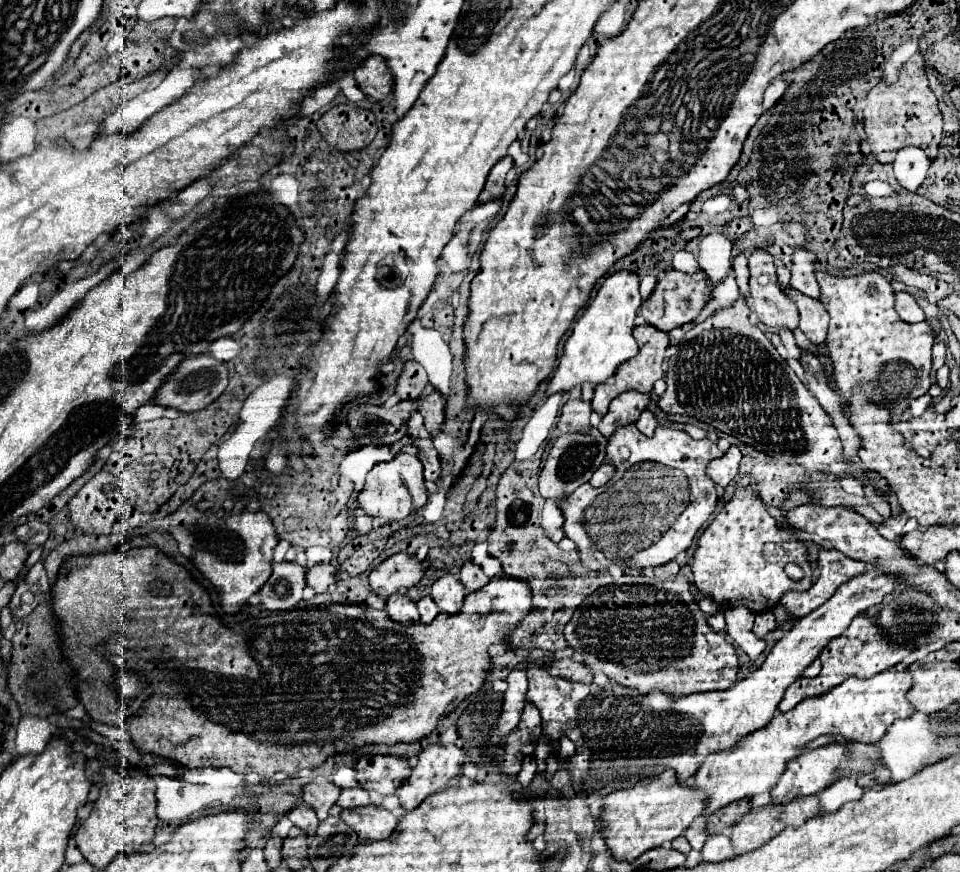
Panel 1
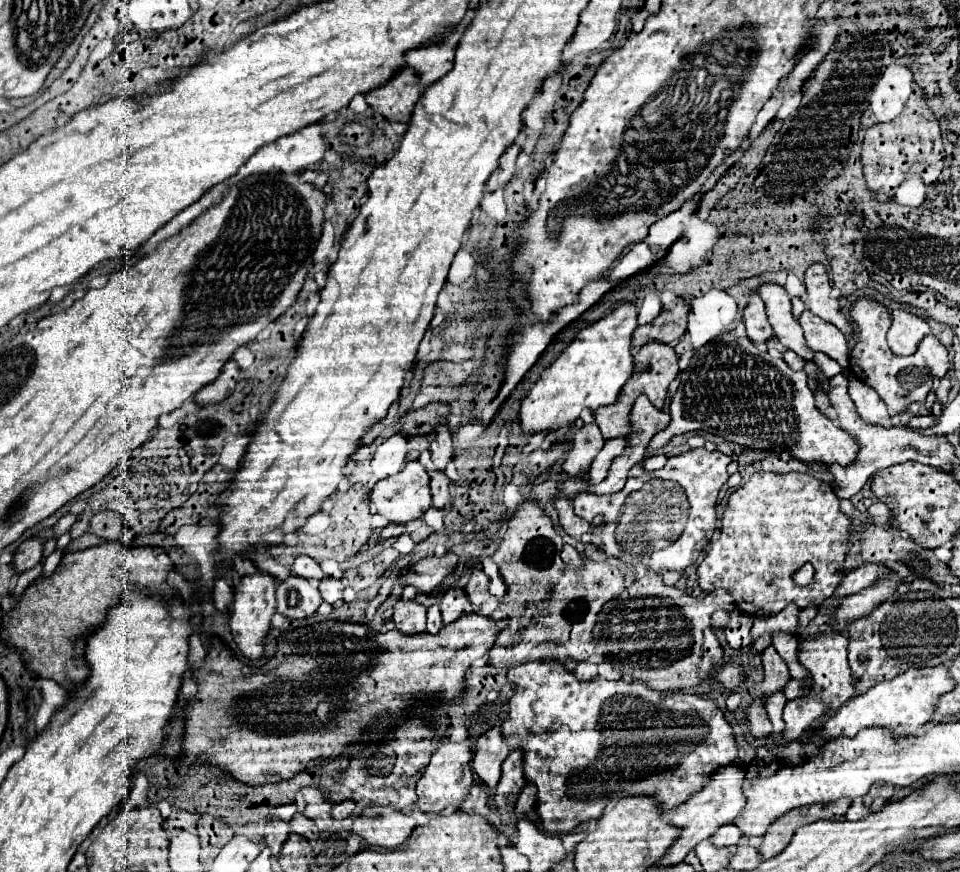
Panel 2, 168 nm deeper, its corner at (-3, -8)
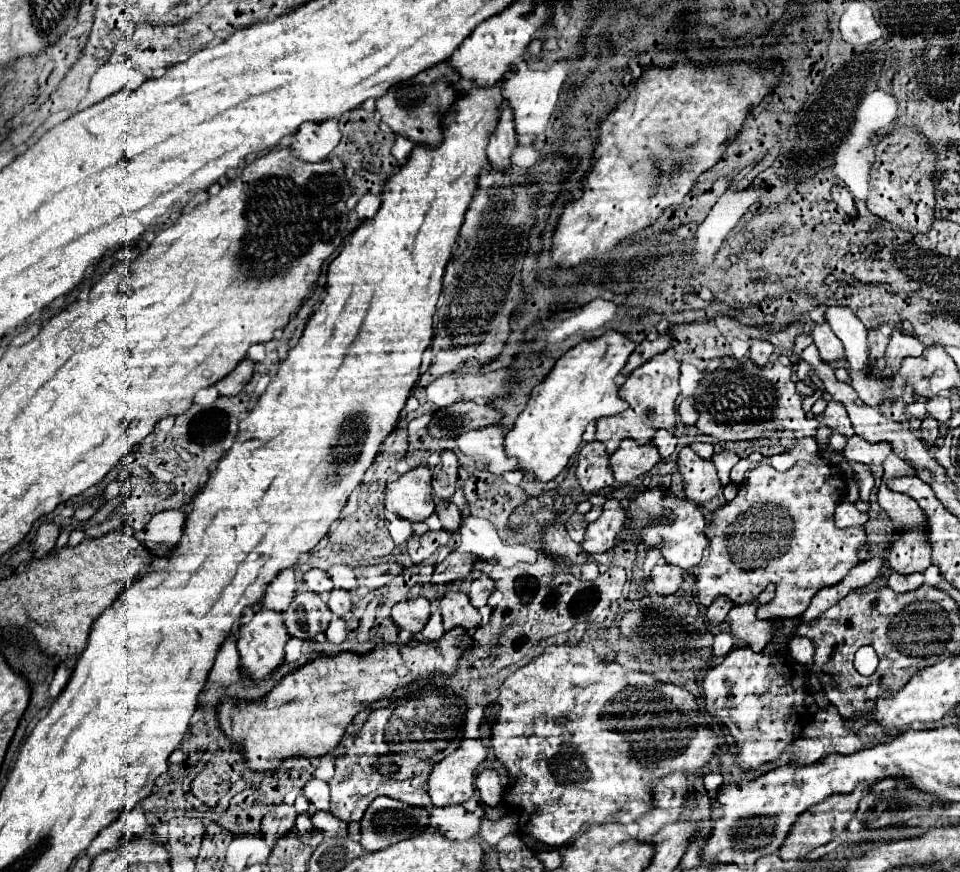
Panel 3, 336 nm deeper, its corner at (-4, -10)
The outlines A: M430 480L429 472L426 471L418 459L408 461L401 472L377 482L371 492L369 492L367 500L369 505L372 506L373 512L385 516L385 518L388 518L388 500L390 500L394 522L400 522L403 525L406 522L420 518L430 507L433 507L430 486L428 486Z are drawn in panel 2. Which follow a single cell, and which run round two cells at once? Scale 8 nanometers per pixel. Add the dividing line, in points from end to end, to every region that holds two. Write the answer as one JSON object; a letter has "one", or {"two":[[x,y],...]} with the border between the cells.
{"A":"one"}

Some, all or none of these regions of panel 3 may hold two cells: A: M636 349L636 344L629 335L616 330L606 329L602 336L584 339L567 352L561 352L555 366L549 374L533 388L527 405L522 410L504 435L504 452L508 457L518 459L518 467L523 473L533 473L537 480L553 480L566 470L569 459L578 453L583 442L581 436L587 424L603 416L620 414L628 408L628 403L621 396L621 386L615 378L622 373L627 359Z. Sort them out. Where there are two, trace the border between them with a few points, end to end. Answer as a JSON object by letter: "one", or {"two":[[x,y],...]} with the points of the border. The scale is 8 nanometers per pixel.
{"A":"one"}

